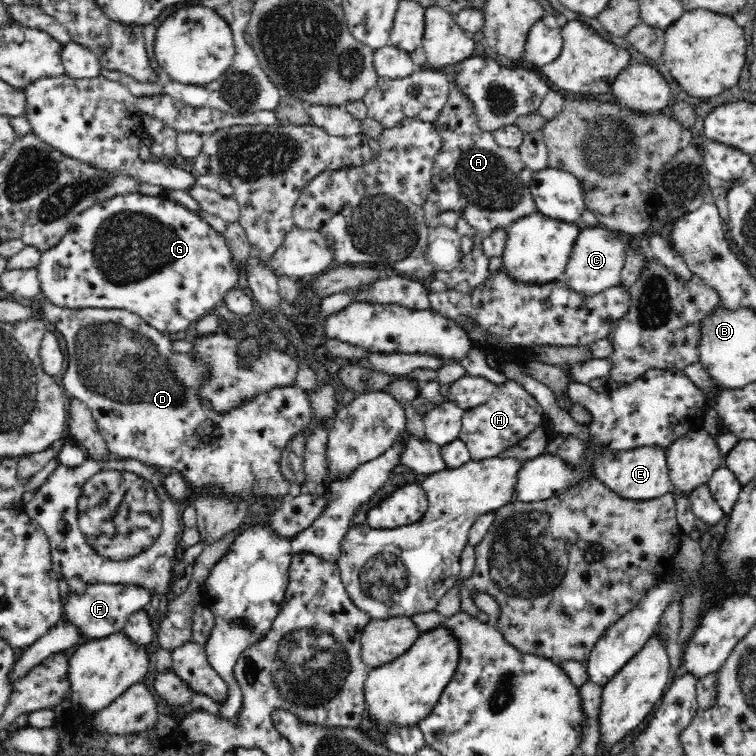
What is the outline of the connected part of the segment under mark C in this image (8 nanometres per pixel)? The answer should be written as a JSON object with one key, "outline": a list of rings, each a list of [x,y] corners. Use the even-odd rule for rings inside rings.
{"outline":[[[601,226],[588,227],[580,230],[574,243],[565,274],[564,281],[572,291],[582,295],[596,295],[607,289],[621,285],[622,269],[626,264],[627,244],[624,244],[617,233]]]}

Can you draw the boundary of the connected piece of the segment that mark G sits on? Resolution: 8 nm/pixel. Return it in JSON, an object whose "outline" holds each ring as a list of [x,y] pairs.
{"outline":[[[140,192],[125,195],[116,195],[114,198],[103,200],[94,204],[92,208],[87,208],[73,218],[69,226],[69,231],[62,237],[56,246],[48,248],[41,254],[40,264],[38,264],[38,277],[41,283],[41,297],[48,300],[51,304],[68,309],[84,308],[106,308],[110,310],[122,309],[129,311],[144,319],[150,326],[164,333],[176,333],[186,330],[198,319],[213,312],[219,306],[226,294],[237,288],[238,268],[232,264],[230,247],[224,239],[224,235],[212,229],[206,222],[203,222],[196,213],[186,209],[184,206],[172,202],[164,196],[149,196]]]}

